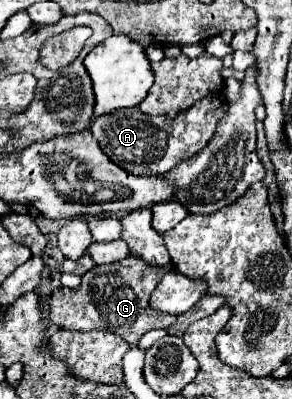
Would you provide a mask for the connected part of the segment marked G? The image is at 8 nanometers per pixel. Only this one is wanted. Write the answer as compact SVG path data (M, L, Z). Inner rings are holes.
M127 256L113 264L95 266L83 276L79 288L75 288L75 290L59 288L53 292L51 302L49 302L51 304L49 322L57 324L61 328L67 328L67 330L83 330L83 332L95 330L95 328L105 328L105 330L111 330L113 334L121 336L131 346L137 346L139 338L153 328L165 328L173 336L183 336L189 324L213 314L217 308L221 308L225 304L225 298L203 294L201 300L189 312L183 312L179 316L157 312L155 308L149 306L149 296L153 294L161 276L165 276L165 272L169 272L171 268L173 268L171 264L167 264L165 268L149 266L137 256Z

